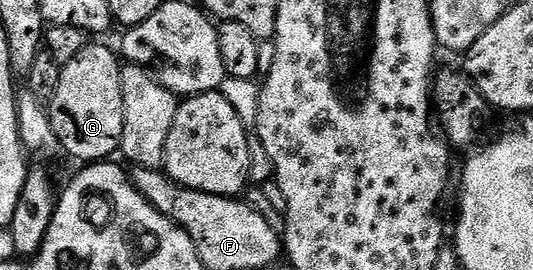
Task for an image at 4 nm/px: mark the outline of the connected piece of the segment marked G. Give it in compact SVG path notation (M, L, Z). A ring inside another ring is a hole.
M90 42L60 70L58 90L46 105L56 143L80 162L104 162L120 152L122 142L122 60L104 44Z

